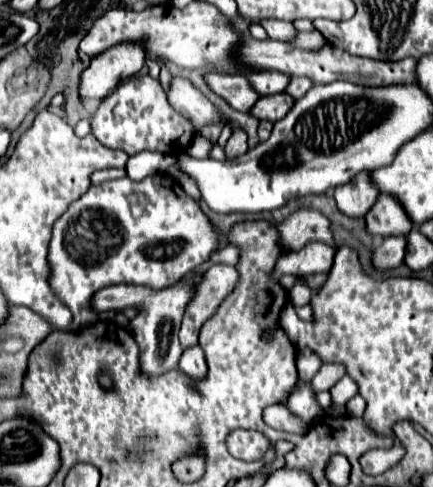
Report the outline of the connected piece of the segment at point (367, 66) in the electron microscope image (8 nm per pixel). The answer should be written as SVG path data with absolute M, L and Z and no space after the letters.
M245 37L239 49L239 57L243 63L255 67L255 69L269 69L269 71L281 71L287 75L297 75L297 77L307 77L311 79L315 85L327 85L333 83L333 79L345 79L351 83L359 83L361 87L387 87L391 83L417 83L417 75L415 75L415 59L403 59L403 61L395 61L395 63L387 63L387 61L375 61L375 59L363 59L363 57L355 57L349 55L343 49L325 45L319 51L303 51L303 49L287 49L289 45L283 41L273 41L273 39L265 39L265 41L255 41L253 37Z

